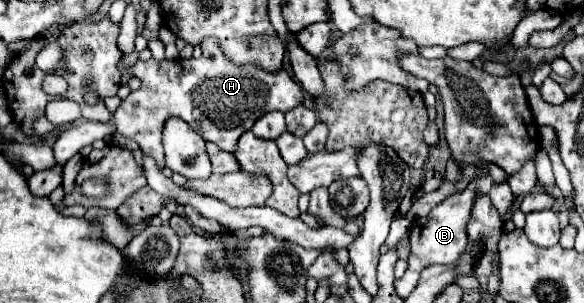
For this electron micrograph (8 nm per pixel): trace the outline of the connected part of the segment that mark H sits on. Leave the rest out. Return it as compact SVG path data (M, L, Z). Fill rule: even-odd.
M212 38L202 42L200 58L160 62L154 58L146 62L136 60L130 70L120 62L118 70L120 74L130 72L142 82L142 86L140 90L130 92L130 96L122 100L114 112L116 130L126 138L136 140L140 150L150 154L160 168L164 168L164 148L160 146L162 128L168 118L184 120L206 142L214 142L222 150L234 152L238 138L248 132L260 116L272 110L288 112L304 100L304 92L300 96L300 86L284 68L280 68L280 72L264 72L264 68L256 68L256 64L232 64L228 56L224 56L220 44Z

